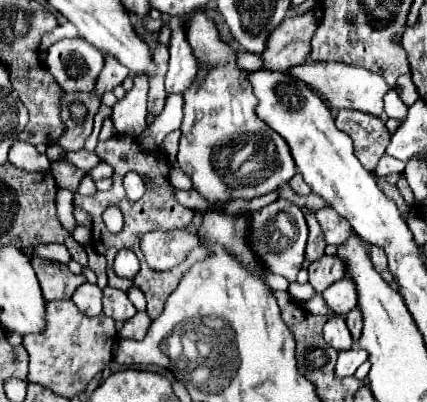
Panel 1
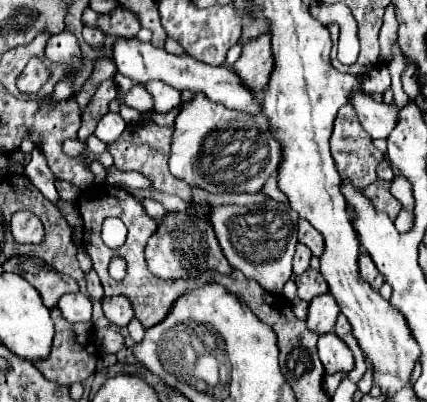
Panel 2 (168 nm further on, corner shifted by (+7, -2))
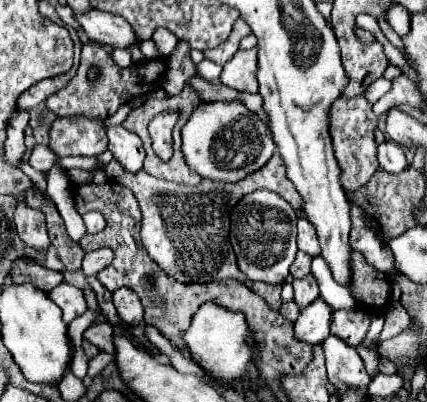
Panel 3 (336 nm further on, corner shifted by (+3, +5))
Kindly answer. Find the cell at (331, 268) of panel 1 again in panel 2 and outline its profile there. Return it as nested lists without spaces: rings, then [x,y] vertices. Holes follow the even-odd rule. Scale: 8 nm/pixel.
[[[307,269],[299,279],[295,277],[297,283],[297,295],[303,301],[311,301],[317,295],[325,295],[329,291],[329,287],[325,287],[325,281],[321,279],[321,273],[315,269]]]

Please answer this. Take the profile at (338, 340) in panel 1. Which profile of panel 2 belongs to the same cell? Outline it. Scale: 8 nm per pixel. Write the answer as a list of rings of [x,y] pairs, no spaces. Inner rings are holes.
[[[325,333],[319,337],[317,351],[319,351],[319,359],[323,363],[325,375],[333,375],[333,373],[347,375],[355,367],[351,349],[341,339],[337,339],[337,335],[333,335],[333,333]]]

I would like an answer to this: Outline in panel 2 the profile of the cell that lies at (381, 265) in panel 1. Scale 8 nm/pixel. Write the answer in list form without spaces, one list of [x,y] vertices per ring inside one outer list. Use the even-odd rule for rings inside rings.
[[[367,253],[359,255],[359,275],[363,277],[363,281],[367,281],[375,291],[381,289],[381,285],[385,283],[385,277],[379,273],[379,269],[375,267],[373,259]]]

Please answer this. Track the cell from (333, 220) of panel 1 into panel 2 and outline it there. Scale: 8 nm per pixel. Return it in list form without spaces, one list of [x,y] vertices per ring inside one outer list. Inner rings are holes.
[[[299,219],[299,243],[303,243],[305,247],[311,249],[311,255],[321,255],[321,247],[323,247],[323,239],[321,233],[317,233],[313,227],[309,227],[309,223],[305,223],[303,219]]]

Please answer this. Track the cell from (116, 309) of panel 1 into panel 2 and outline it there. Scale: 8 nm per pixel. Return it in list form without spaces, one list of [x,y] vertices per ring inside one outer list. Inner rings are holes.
[[[105,297],[103,311],[105,311],[105,317],[119,327],[125,327],[135,317],[133,305],[127,297]]]

